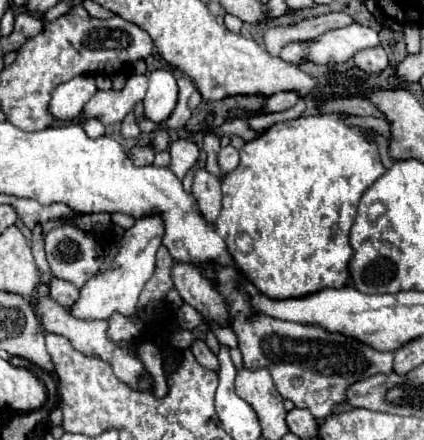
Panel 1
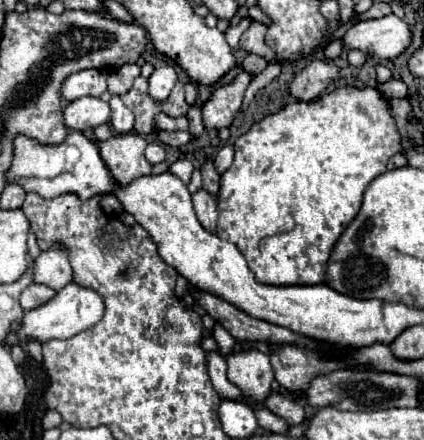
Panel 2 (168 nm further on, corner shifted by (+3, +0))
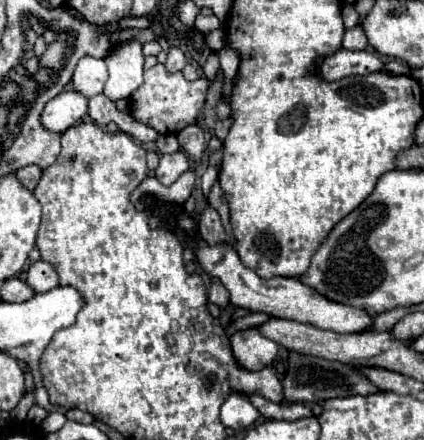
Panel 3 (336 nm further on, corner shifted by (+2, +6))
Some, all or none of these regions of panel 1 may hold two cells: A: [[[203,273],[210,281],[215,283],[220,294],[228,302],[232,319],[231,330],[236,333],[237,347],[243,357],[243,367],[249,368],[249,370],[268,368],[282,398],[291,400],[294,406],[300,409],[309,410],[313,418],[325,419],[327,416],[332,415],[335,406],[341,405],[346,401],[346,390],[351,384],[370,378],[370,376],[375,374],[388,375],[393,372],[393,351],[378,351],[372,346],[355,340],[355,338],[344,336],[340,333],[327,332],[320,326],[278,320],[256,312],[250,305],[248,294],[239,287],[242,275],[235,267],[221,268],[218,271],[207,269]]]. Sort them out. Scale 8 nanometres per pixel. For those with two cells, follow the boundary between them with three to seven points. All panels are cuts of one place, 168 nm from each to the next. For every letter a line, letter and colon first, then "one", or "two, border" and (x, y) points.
A: one

